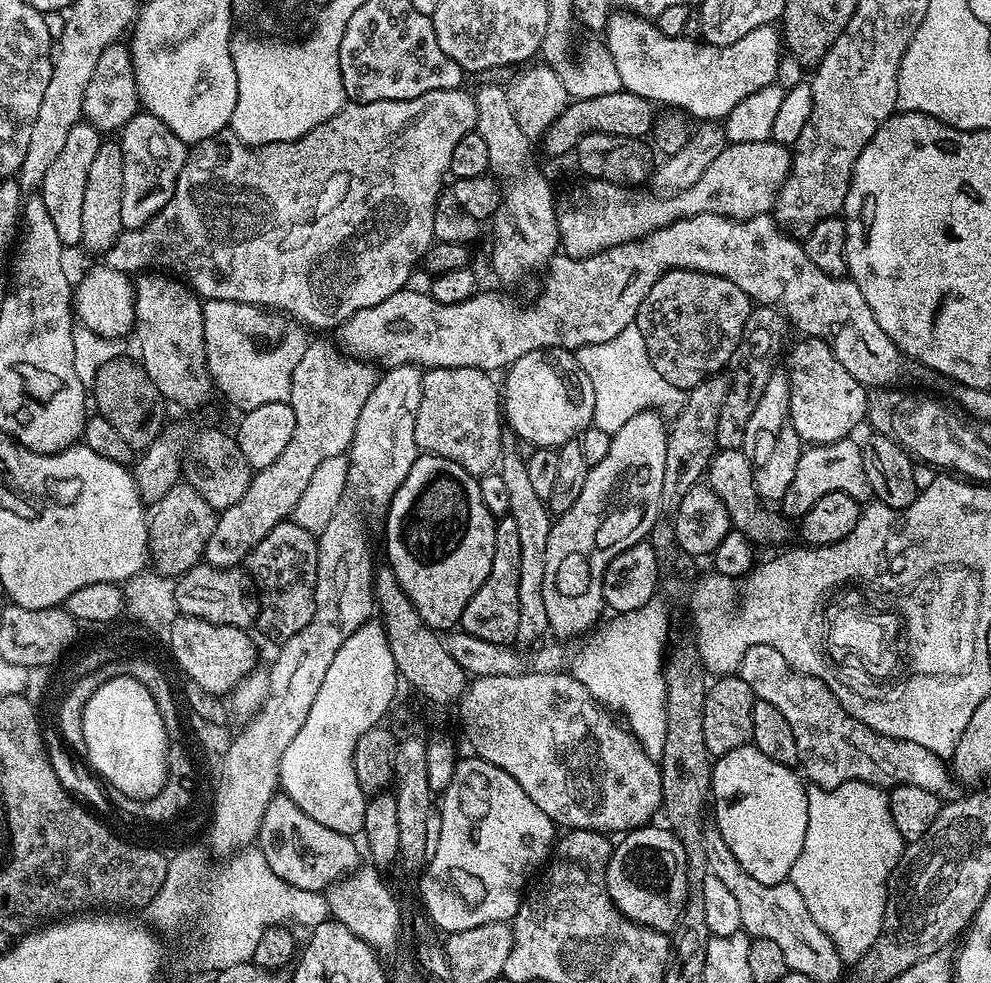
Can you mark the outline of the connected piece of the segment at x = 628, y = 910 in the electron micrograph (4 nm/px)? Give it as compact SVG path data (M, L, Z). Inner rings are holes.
M652 827L633 828L615 841L606 870L606 886L612 904L627 920L668 934L679 922L687 902L687 856L670 827Z

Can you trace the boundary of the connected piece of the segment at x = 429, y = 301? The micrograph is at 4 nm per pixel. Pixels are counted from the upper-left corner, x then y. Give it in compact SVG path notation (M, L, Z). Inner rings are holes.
M698 214L697 216L683 216L680 220L670 222L666 226L654 229L650 234L639 236L636 240L630 242L622 242L618 246L610 246L606 250L602 250L593 256L569 256L567 254L557 254L552 257L550 267L543 273L544 285L540 288L540 293L536 296L536 301L524 309L516 300L511 300L508 296L495 296L492 292L477 291L475 296L472 296L466 302L461 304L443 304L433 298L427 291L415 292L412 286L399 288L394 294L390 294L390 298L386 298L386 302L378 302L378 306L370 306L366 310L358 310L358 314L354 314L337 326L334 330L334 343L339 351L355 356L357 360L365 362L375 362L377 365L384 364L385 369L397 368L403 364L414 364L421 369L429 368L477 368L489 374L496 374L496 371L507 369L509 364L513 364L518 358L522 358L522 354L533 352L534 350L542 350L543 348L566 348L575 350L586 346L587 344L601 344L602 342L610 342L610 338L618 338L618 334L622 334L622 330L626 330L626 326L636 323L636 315L638 314L638 306L642 306L642 298L646 298L646 294L650 294L650 286L654 286L654 282L658 282L658 278L662 278L667 272L673 272L679 268L686 270L694 270L695 272L705 272L706 274L714 274L726 278L730 282L734 282L734 286L738 286L738 290L742 290L748 295L749 300L757 305L766 308L778 308L784 313L785 317L790 321L791 327L796 328L805 337L813 340L821 340L826 342L826 346L830 346L830 350L834 354L834 358L838 358L838 362L842 362L842 366L846 366L846 370L850 370L850 374L854 374L854 378L859 384L864 385L869 390L888 390L893 386L900 386L903 380L909 380L912 384L921 384L924 388L932 388L938 381L938 374L932 368L928 368L925 364L919 364L918 361L904 355L897 348L896 343L886 334L886 330L882 330L882 326L878 326L878 318L874 318L874 310L870 310L870 306L866 306L866 298L862 298L862 290L858 290L858 286L851 278L842 276L831 276L822 270L818 270L818 266L814 266L814 262L810 262L810 258L806 254L803 243L797 237L787 233L771 215L755 216L749 220L731 220L725 216L718 214Z

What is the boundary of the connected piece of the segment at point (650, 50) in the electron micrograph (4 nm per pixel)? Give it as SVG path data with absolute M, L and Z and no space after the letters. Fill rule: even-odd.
M628 14L609 15L606 29L609 54L613 56L618 68L623 91L638 94L652 101L653 105L669 104L669 109L679 110L689 117L697 116L697 121L700 122L720 122L730 114L730 110L734 110L734 106L738 106L738 102L742 102L742 98L754 94L754 90L762 90L777 83L782 36L771 24L758 26L758 30L750 30L746 38L738 38L738 42L731 46L719 48L717 44L705 44L699 39L685 38L683 35L666 37L659 32L651 19L624 15Z

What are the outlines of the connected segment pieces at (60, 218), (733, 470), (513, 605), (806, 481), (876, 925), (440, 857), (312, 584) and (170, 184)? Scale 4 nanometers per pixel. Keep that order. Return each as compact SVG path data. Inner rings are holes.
M81 122L70 126L70 135L66 137L62 151L58 153L58 158L54 158L54 163L47 168L46 178L42 178L38 189L38 195L42 198L42 202L46 202L46 211L54 221L54 230L68 250L77 247L82 238L82 201L86 195L86 178L101 139L102 133L93 124Z
M725 448L717 451L708 463L706 484L724 504L731 520L731 527L735 531L742 533L757 545L789 543L789 521L779 511L771 512L768 509L771 507L756 495L756 487L752 484L752 467L741 449Z
M505 516L496 521L496 537L494 538L494 562L490 566L490 574L486 574L486 582L466 602L466 610L462 610L459 627L465 632L474 634L474 638L486 638L486 642L511 645L518 634L518 569L522 566L522 549L518 542L518 526L512 516Z
M849 438L833 444L815 444L801 451L798 470L794 470L794 478L790 481L782 501L782 512L785 517L799 518L806 515L810 506L814 506L814 502L818 502L818 498L826 494L848 494L850 498L861 502L872 496L870 478L866 478L866 466L862 462L864 450L854 441L855 439Z
M851 780L836 788L807 789L808 821L802 854L794 862L790 883L802 894L810 918L834 942L845 965L863 961L882 930L888 882L906 841L890 818L888 792L875 784Z
M479 758L471 759L461 759L457 763L452 780L443 789L444 801L438 804L440 833L437 836L435 833L434 851L419 877L424 908L444 934L474 930L474 926L486 926L486 922L511 921L520 909L526 885L549 859L558 836L557 825L545 812L538 810L538 806L534 806L530 794L526 794L526 790L522 790L522 786L518 786L518 782L514 782L506 770L490 766L490 762Z
M291 519L283 520L254 546L246 561L246 572L258 593L258 628L270 639L288 640L314 618L318 540L313 533L302 530Z
M146 111L137 112L118 136L122 146L122 222L125 229L141 228L170 202L178 174L186 162L190 148L158 118Z

